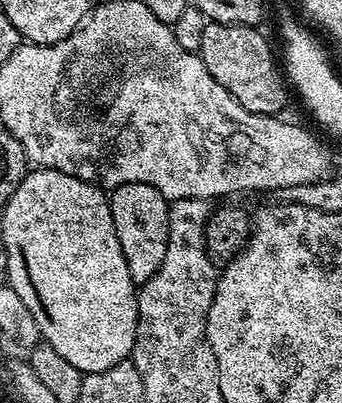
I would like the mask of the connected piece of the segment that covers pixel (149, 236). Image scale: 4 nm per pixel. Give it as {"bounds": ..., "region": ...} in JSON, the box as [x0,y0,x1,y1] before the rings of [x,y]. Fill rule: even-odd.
{"bounds":[109,184,169,284],"region":[[[121,184],[109,194],[113,212],[113,228],[117,228],[117,240],[121,240],[121,252],[125,252],[125,264],[129,264],[129,276],[142,284],[148,282],[161,268],[167,247],[167,211],[169,199],[161,196],[157,188],[149,184]]]}

